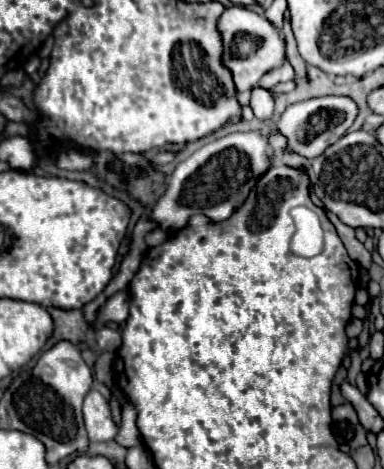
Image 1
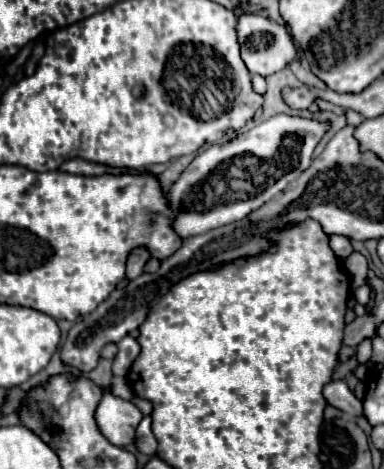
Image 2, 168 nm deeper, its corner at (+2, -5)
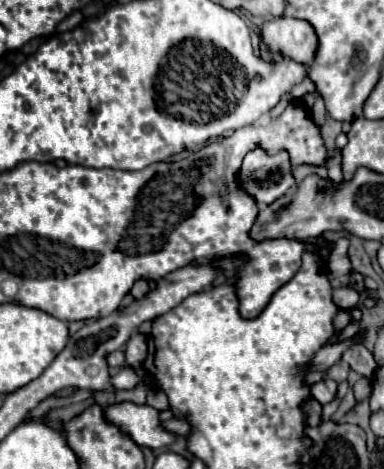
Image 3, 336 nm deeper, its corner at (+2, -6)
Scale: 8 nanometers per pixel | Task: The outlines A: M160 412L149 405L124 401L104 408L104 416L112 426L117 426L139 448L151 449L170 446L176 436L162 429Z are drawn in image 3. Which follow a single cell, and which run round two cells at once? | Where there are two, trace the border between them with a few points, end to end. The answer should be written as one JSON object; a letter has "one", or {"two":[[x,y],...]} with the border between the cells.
{"A":"one"}

